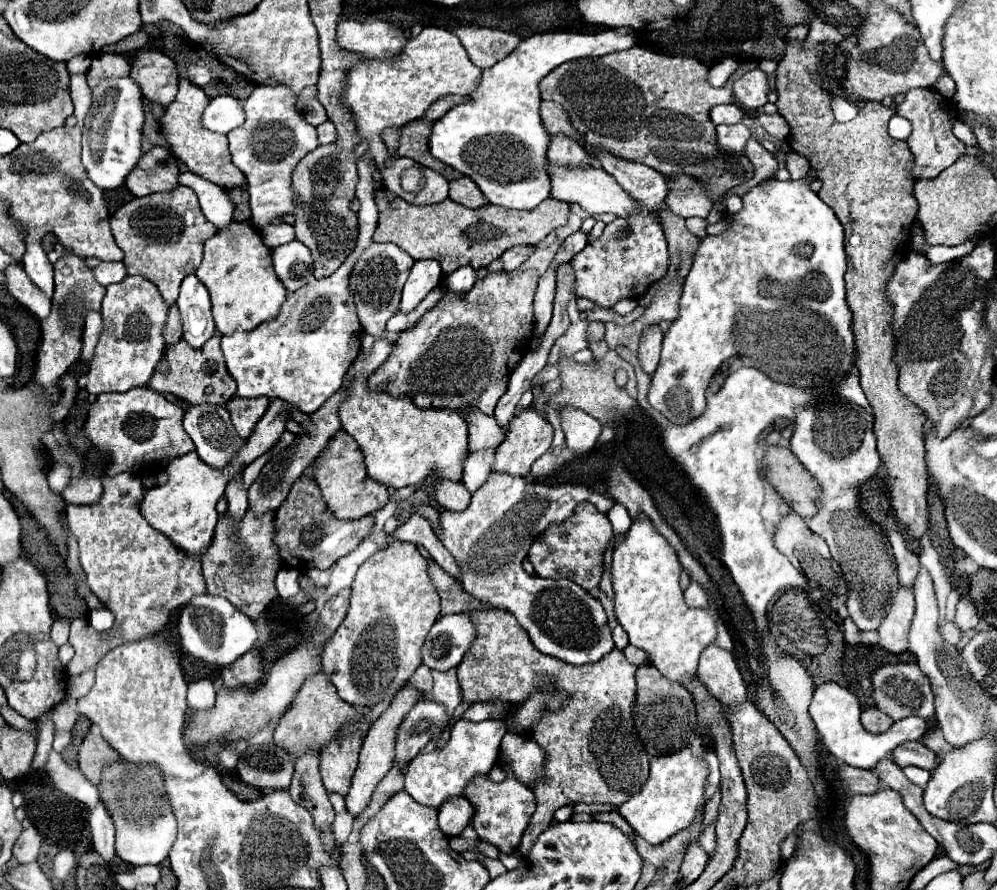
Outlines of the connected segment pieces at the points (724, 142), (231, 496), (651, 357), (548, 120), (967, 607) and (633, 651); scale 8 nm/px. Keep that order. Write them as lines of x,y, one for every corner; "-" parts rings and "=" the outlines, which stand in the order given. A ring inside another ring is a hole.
744,123
736,125
718,125
718,145
728,153
744,153
744,147
750,139
750,129
=
236,475
228,487
226,487
226,497
228,497
228,515
234,521
240,521
244,517
244,513
248,511
248,501
246,501
246,491
242,487
240,475
=
652,325
640,341
640,351
638,351
638,359
642,369
652,377
652,373
656,371
656,365
660,361
660,351
662,351
662,331
658,325
=
542,101
542,107
540,107
540,117
542,117
542,123
546,127
546,131
550,135
556,135
556,133
566,133
568,137
574,137
576,141
580,141
576,129
572,129
572,123
568,121
564,109
558,105
558,103
552,103
552,101
=
968,595
960,597
954,623
956,623
956,625
966,633
966,631
974,629
974,627
978,625
978,621
980,621
980,617
978,617
978,613
976,613
976,605
972,603
972,599
970,599
=
634,645
624,647
624,655
626,655
626,659
628,659
632,665
636,665
636,667
640,667
640,665
646,665
646,663
648,663
648,657
644,655
644,651
640,651
640,649
638,649
638,647
634,647

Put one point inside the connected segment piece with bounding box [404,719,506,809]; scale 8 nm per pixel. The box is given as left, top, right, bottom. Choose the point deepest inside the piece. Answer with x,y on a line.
473,749

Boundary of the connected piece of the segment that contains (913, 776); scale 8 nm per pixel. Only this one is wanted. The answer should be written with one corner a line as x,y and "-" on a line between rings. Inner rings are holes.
908,765
908,767
904,767
902,771
904,771
904,775
906,775
914,785
920,785
920,787
924,787
924,785
928,783
928,779
930,779
930,773
928,773
928,771
924,771
924,769
920,769
920,767
914,767
914,765

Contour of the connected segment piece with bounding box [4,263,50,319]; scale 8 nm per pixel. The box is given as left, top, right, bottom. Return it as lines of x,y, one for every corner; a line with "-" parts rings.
20,263
8,265
4,275
6,275
6,289
18,303
22,303
28,311
38,315
40,319
48,317
50,299
28,279
28,275
24,273
24,267

